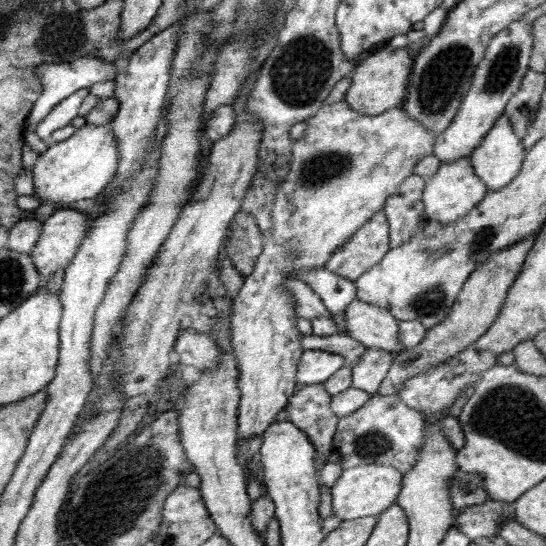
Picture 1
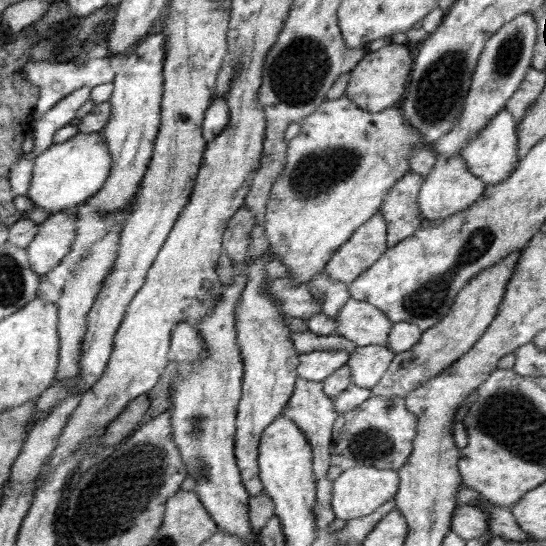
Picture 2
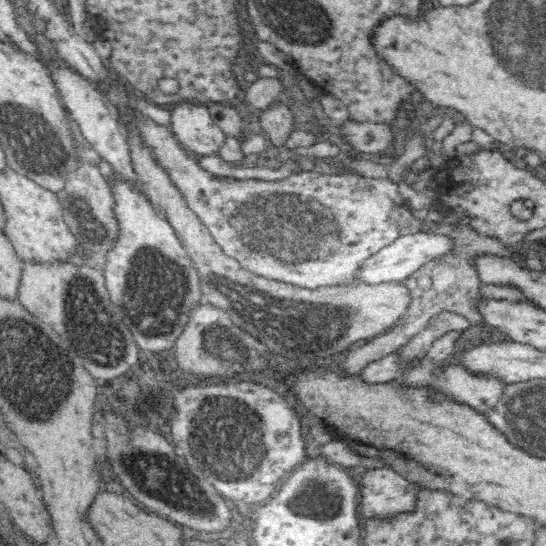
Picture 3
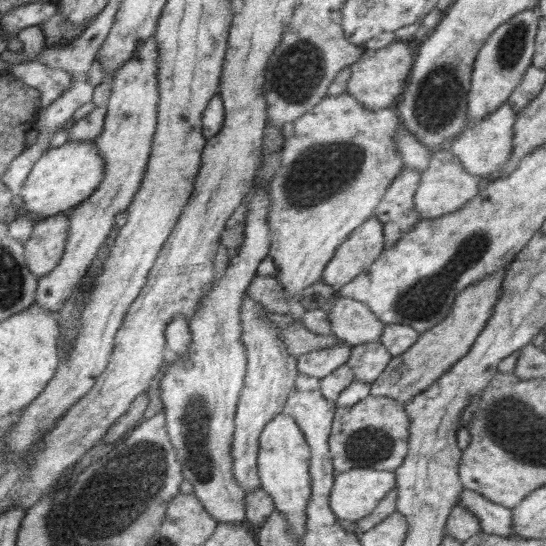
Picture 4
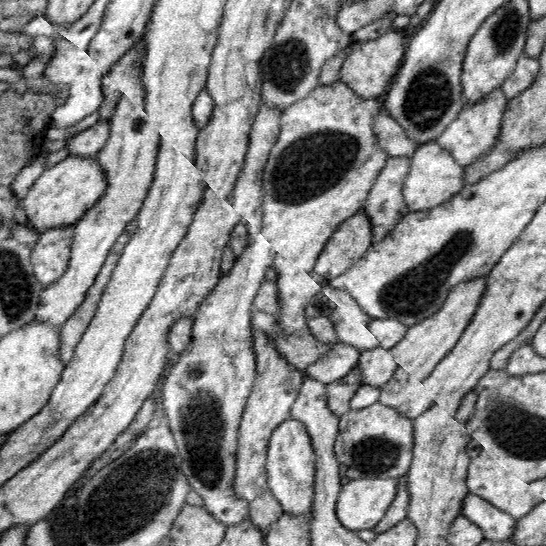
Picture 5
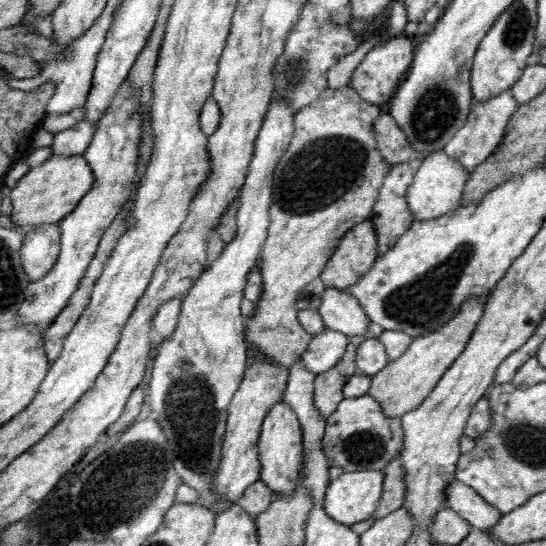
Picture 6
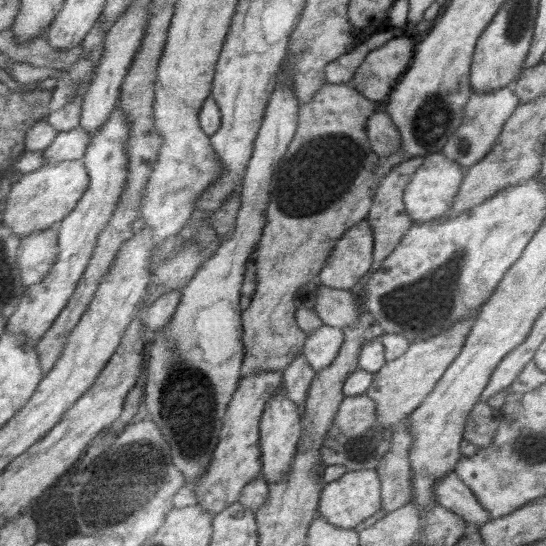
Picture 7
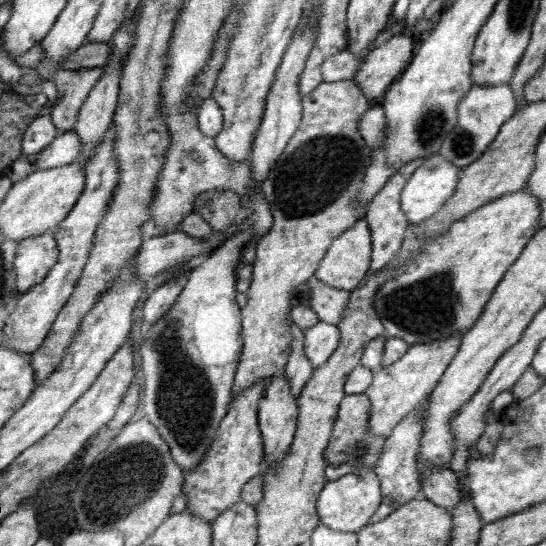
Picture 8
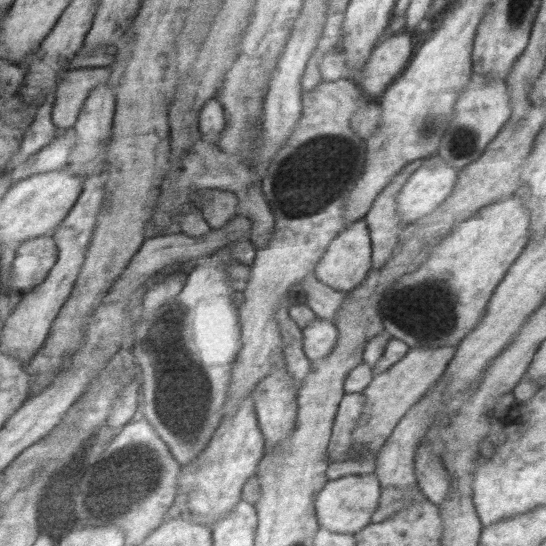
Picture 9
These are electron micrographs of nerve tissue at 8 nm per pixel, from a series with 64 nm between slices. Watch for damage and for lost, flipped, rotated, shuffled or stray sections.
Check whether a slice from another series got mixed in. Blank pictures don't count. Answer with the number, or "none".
3

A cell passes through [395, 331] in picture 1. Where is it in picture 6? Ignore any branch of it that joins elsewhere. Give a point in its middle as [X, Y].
[341, 312]

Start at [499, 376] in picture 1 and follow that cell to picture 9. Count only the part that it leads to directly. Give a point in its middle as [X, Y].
[525, 476]

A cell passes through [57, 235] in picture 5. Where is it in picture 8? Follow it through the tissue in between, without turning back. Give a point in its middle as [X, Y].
[37, 257]

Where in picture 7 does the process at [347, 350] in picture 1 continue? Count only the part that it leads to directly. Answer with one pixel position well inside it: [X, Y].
[327, 183]

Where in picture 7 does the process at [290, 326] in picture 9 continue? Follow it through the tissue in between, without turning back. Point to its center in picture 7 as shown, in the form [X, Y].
[298, 378]

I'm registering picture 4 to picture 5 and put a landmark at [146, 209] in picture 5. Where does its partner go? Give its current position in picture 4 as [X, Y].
[137, 201]

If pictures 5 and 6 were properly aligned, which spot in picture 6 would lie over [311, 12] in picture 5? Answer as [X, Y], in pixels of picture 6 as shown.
[320, 20]

